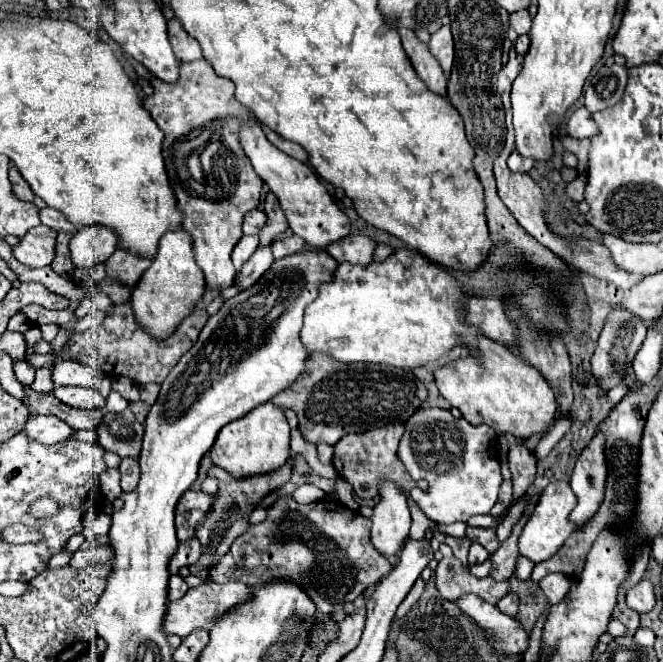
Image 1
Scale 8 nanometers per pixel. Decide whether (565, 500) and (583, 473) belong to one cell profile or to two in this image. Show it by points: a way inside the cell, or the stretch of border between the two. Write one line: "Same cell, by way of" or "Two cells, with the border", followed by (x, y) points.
Two cells, with the border (569, 482), (572, 491), (577, 497), (577, 505), (572, 509), (569, 516), (570, 521), (575, 523), (575, 530)

